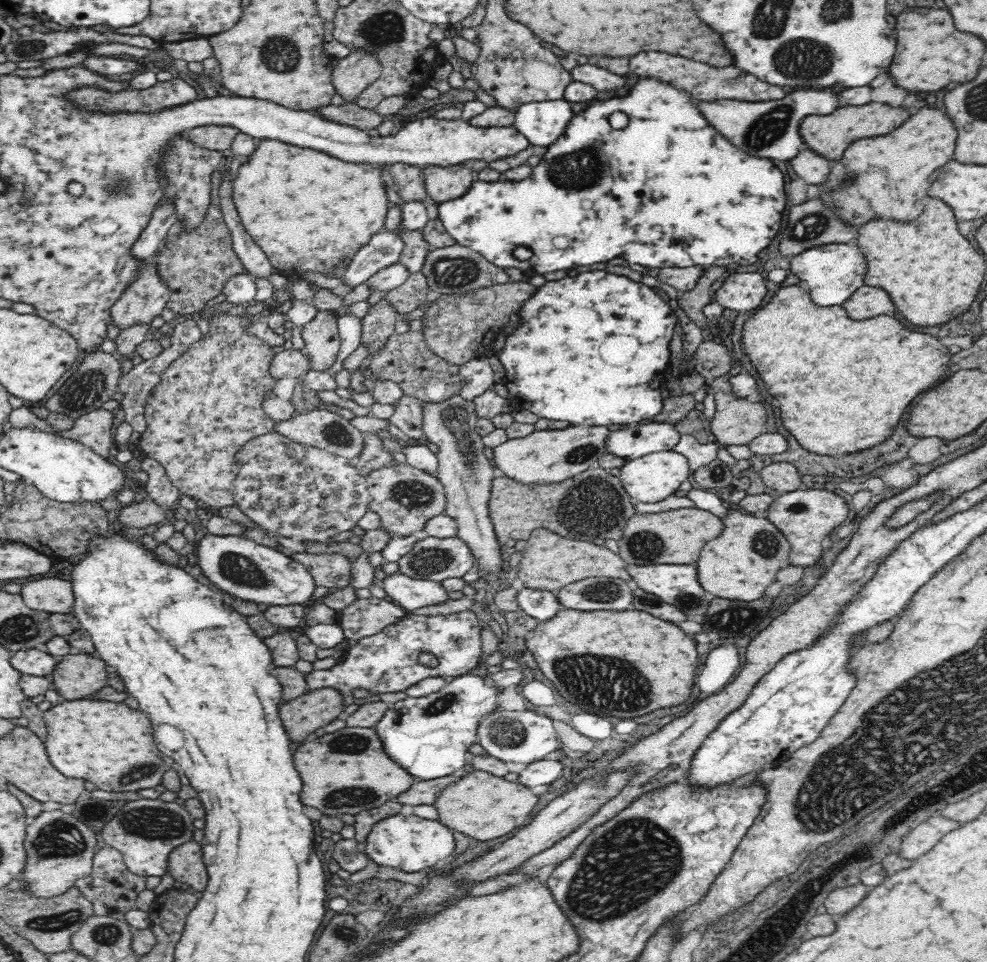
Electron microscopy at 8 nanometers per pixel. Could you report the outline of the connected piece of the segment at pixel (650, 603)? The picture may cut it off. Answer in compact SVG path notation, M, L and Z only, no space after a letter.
M630 580L627 583L634 593L634 602L632 602L632 608L634 608L634 610L650 612L652 616L662 618L662 620L668 620L668 622L688 620L684 612L680 612L678 608L674 608L671 604L662 601L662 598L657 597L655 594L650 594L640 589L640 587L636 586L634 581Z

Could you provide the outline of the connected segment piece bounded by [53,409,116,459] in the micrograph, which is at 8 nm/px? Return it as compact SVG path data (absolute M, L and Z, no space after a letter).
M99 409L93 414L78 418L78 420L74 421L73 428L53 433L53 435L80 442L83 446L88 446L100 457L107 459L116 449L115 446L112 446L114 418L112 412Z

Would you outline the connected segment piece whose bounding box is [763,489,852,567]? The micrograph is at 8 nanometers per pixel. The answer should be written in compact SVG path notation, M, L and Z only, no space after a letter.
M826 489L795 490L781 493L773 499L763 515L776 528L784 532L792 552L790 562L796 566L812 566L822 554L822 540L828 537L832 530L847 521L852 513L851 506L840 495Z

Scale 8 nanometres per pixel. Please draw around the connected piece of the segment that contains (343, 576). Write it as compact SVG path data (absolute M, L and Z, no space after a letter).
M292 552L290 557L306 567L317 587L333 590L348 587L353 564L346 555L342 555L342 553L315 555Z

